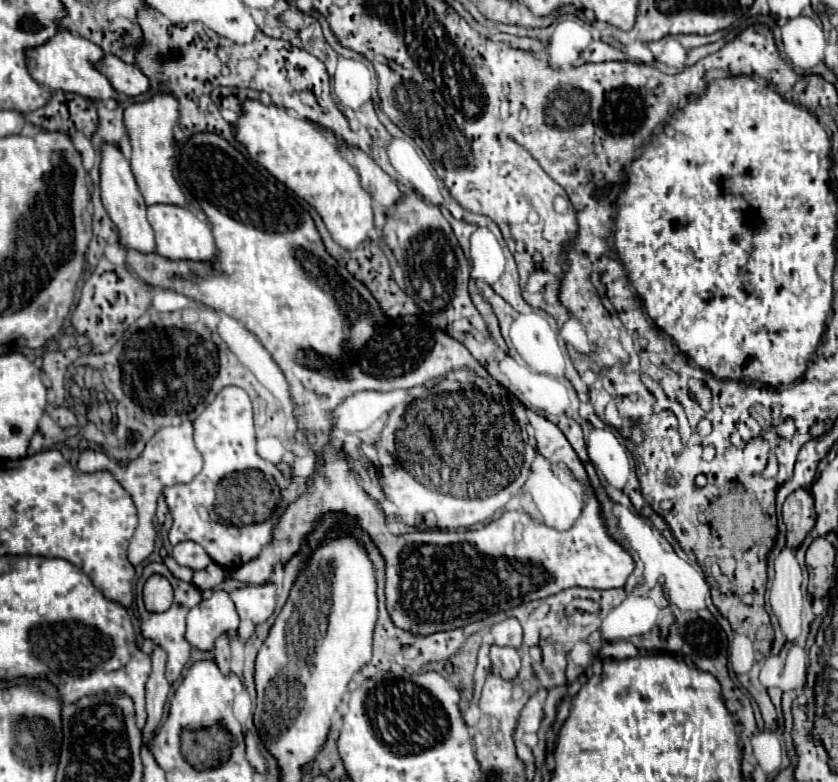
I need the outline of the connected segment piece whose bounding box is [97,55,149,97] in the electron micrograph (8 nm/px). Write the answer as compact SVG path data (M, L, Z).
M103 55L103 59L97 63L97 67L109 79L109 83L113 85L113 89L117 93L125 93L129 97L135 97L135 95L141 95L149 89L147 77L139 69L135 69L129 63L123 63L115 55Z

